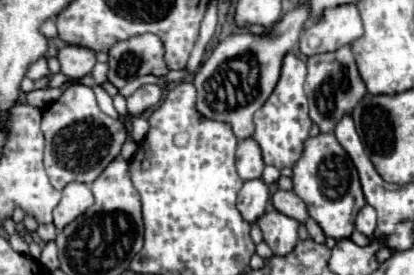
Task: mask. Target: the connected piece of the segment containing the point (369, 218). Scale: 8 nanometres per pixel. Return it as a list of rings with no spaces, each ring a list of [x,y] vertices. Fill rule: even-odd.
[[[364,206],[360,212],[358,212],[358,218],[356,218],[356,230],[362,232],[364,236],[372,236],[374,230],[376,230],[376,210],[372,206]]]

